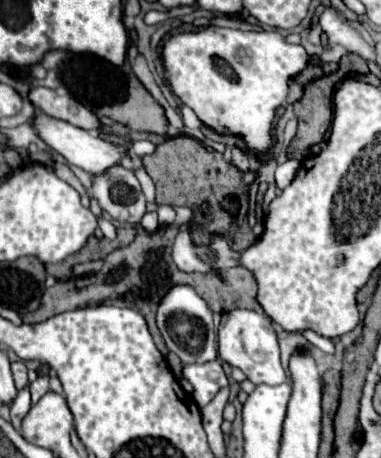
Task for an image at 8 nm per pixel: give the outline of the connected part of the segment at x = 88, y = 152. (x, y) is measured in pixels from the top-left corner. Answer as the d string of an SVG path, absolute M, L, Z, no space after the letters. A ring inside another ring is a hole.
M38 116L38 118L34 118L34 130L38 132L38 136L54 152L58 152L60 156L64 156L68 160L68 164L74 164L74 166L78 166L78 168L82 168L82 170L86 170L88 174L94 174L94 176L96 174L104 174L108 168L120 164L128 156L128 152L130 152L126 146L112 144L112 142L100 138L96 132L72 126L70 122L56 120L56 118L50 118L50 116Z

